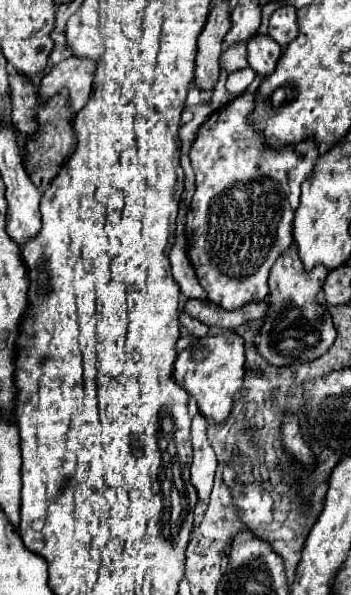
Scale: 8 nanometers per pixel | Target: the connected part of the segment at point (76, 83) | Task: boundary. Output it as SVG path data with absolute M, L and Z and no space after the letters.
M69 57L55 65L43 79L39 89L39 103L45 103L53 93L61 91L63 87L69 89L69 105L73 113L81 111L91 95L93 77L95 77L95 61Z

